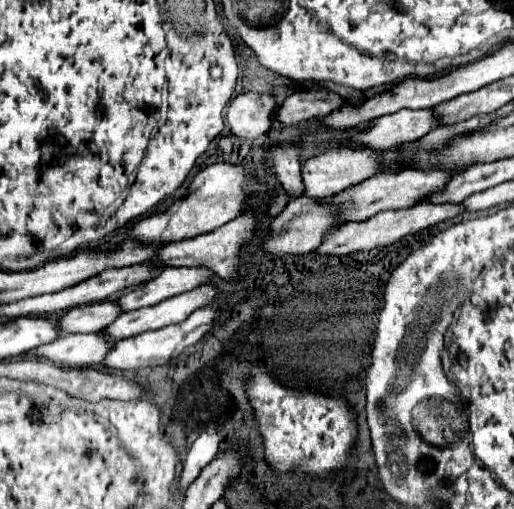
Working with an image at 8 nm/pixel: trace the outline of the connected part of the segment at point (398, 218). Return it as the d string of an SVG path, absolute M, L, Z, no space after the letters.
M421 201L421 203L417 203L415 207L409 207L409 209L379 211L377 215L373 215L373 217L369 217L365 221L345 223L343 227L339 227L339 231L333 231L331 235L327 235L327 239L319 245L317 253L323 253L323 255L347 255L347 253L353 253L353 251L369 251L373 247L391 245L391 243L399 241L405 235L423 231L423 229L427 229L431 225L437 225L443 219L455 217L455 215L459 215L463 211L465 211L463 203L431 203L431 201L429 203Z

